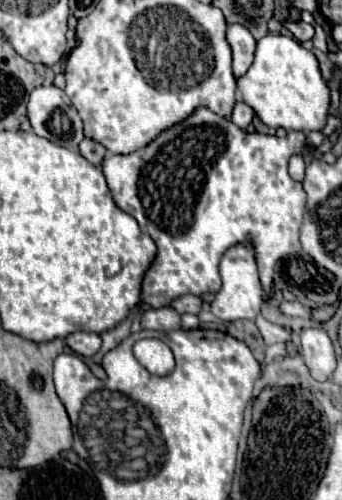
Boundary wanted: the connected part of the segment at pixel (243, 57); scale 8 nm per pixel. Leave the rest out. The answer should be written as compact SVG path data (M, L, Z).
M228 24L226 28L226 40L232 48L232 56L234 56L234 76L238 78L238 74L244 74L250 68L250 62L254 60L254 46L256 40L250 34L250 30L244 24Z

